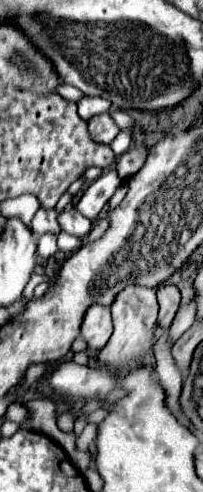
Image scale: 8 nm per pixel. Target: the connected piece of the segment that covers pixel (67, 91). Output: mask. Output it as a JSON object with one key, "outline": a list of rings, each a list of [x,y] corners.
{"outline":[[[62,84],[62,86],[58,86],[58,94],[66,98],[66,100],[70,100],[73,102],[77,102],[84,96],[83,92],[67,84]]]}

